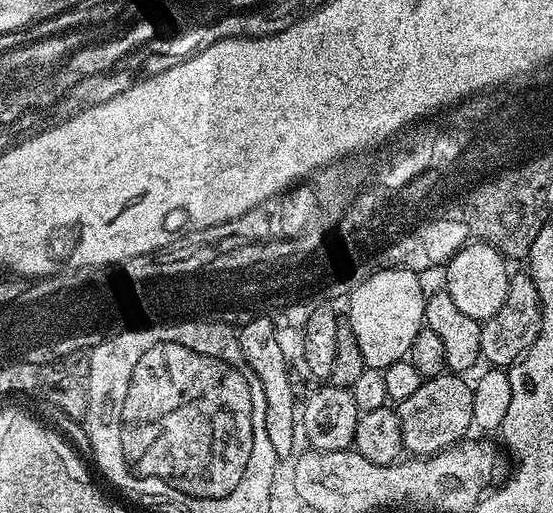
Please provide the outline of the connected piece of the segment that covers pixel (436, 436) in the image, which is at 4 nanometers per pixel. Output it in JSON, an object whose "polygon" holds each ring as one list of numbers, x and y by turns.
{"polygon":[[447,372,422,381,420,388,408,396,408,400,397,403,400,432,405,453,410,456,429,456,439,454,459,442,471,432,473,422,474,387,466,383,465,377,454,372]]}

